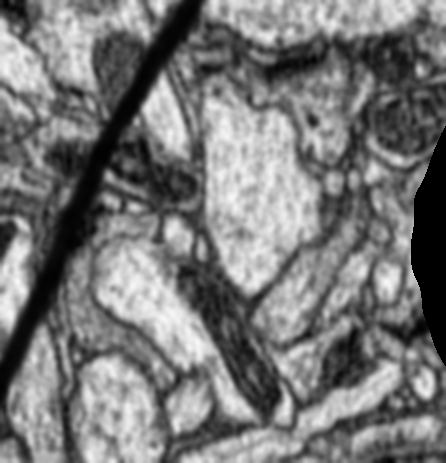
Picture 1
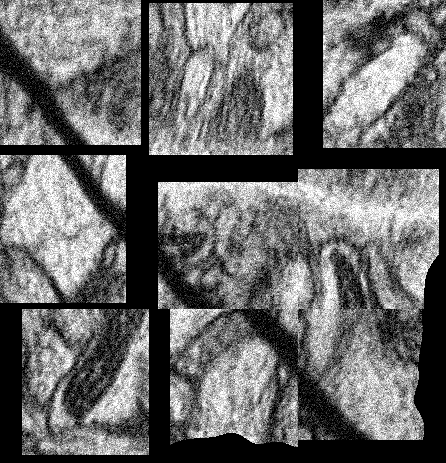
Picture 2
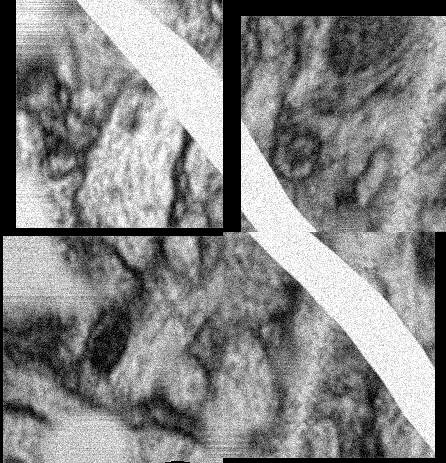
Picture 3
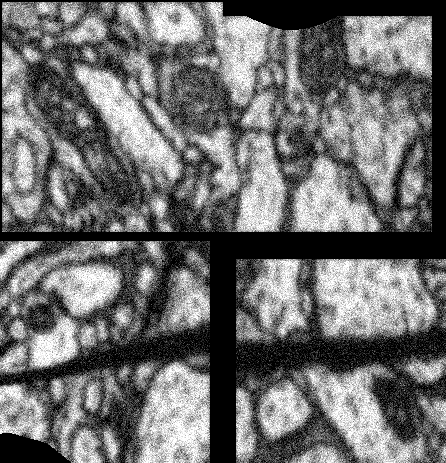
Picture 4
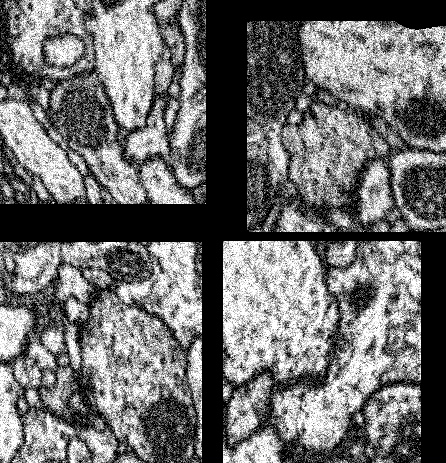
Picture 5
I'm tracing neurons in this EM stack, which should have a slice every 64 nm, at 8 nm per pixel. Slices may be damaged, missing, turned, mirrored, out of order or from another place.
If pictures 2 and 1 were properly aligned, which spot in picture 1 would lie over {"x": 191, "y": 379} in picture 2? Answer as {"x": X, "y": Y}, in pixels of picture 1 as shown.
{"x": 161, "y": 395}

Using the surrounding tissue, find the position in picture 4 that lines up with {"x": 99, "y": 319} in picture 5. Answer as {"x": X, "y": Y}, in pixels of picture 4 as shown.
{"x": 171, "y": 304}

